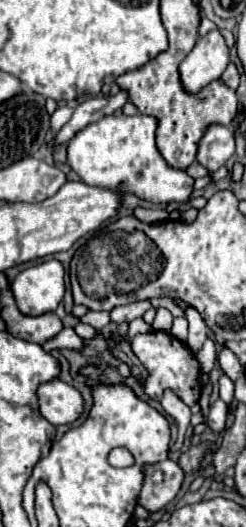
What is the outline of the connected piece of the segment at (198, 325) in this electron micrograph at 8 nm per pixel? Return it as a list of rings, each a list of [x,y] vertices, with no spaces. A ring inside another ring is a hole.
[[[173,299],[173,301],[175,301],[175,305],[179,305],[183,309],[183,317],[189,321],[189,337],[187,337],[187,343],[193,347],[193,351],[201,349],[203,341],[207,339],[207,325],[205,325],[203,317],[189,303],[185,303],[181,299]]]

